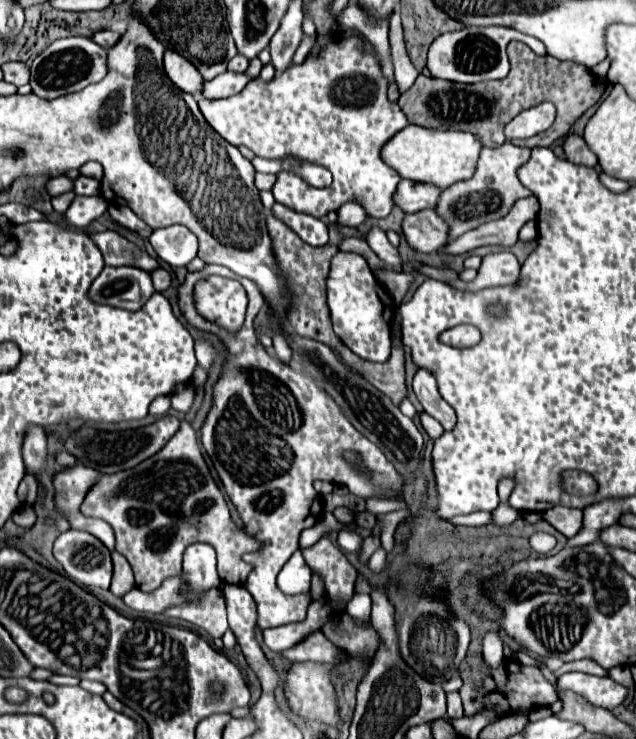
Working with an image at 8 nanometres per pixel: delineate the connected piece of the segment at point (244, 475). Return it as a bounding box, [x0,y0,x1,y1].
[177,264,404,630]

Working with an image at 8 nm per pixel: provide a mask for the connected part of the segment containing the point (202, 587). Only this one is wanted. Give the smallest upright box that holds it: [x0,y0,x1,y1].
[123,544,221,614]

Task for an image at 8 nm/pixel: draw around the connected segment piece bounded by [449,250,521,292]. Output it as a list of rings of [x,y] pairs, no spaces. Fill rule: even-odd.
[[[495,252],[487,254],[481,262],[481,268],[477,270],[477,278],[473,282],[463,282],[460,279],[449,283],[452,287],[469,292],[477,292],[487,286],[505,286],[505,284],[515,284],[519,280],[519,262],[517,258],[507,252]]]

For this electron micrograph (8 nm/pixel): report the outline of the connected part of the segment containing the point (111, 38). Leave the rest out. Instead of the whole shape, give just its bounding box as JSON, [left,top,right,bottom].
[93,30,121,48]

